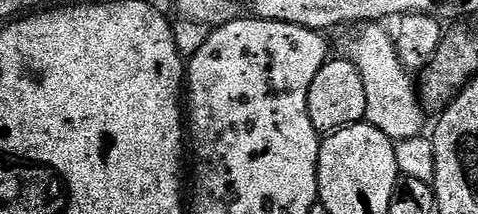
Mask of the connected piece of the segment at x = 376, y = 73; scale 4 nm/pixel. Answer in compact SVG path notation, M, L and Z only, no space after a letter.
M366 23L356 30L353 42L349 45L348 60L353 62L363 81L363 92L367 95L365 121L373 125L394 143L412 137L422 136L426 110L422 109L415 90L415 81L410 70L399 63L397 42L394 34L385 30L381 23Z

